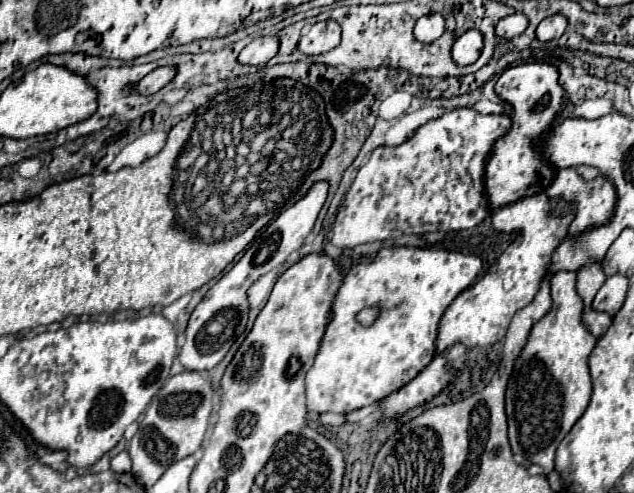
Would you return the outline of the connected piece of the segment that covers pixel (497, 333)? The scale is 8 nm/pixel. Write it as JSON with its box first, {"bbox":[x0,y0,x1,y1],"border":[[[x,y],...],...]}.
{"bbox":[435,193,573,353],"border":[[[545,193],[523,197],[507,207],[501,207],[491,217],[493,227],[497,231],[515,231],[519,235],[497,259],[497,269],[475,281],[465,291],[461,291],[455,297],[455,301],[445,309],[439,323],[439,335],[435,341],[439,353],[449,349],[457,341],[469,345],[469,349],[487,347],[501,341],[513,315],[525,305],[529,305],[537,295],[537,289],[541,287],[541,281],[549,269],[555,245],[563,241],[563,231],[567,231],[567,225],[573,219],[573,215],[553,219],[549,211],[549,199]]]}

